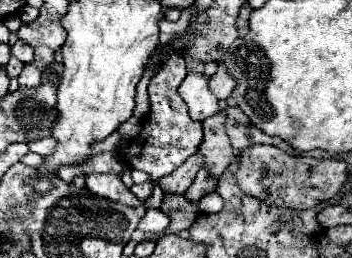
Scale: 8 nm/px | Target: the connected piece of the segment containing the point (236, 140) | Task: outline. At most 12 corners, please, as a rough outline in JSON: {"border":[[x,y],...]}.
{"border":[[237,106],[227,108],[225,128],[235,154],[249,144],[271,144],[297,154],[279,138],[249,124]]}

